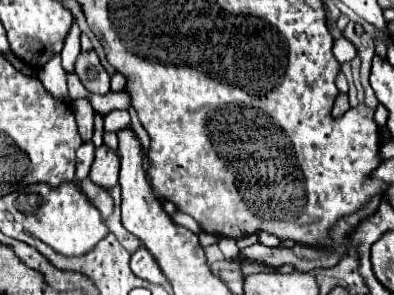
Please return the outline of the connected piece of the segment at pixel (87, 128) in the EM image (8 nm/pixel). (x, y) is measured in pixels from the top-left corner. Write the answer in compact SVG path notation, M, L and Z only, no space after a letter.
M86 98L78 99L72 104L72 109L83 142L90 141L94 130L94 110L90 101Z

